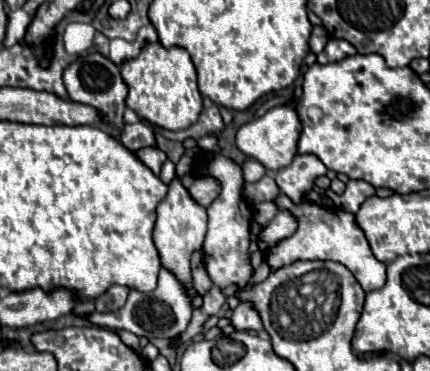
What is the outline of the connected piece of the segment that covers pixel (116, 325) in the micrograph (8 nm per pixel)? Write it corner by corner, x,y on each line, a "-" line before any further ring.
162,268
156,290
152,290
148,294
130,290
128,300
120,310
108,312
108,314
94,312
88,316
88,320
96,326
102,326
102,328
128,330
136,336
144,336
144,338
152,340
152,338
174,338
174,336
178,336
180,332
186,330
190,316
192,316
192,304
190,304
188,294
182,290
182,284
176,280
176,276

